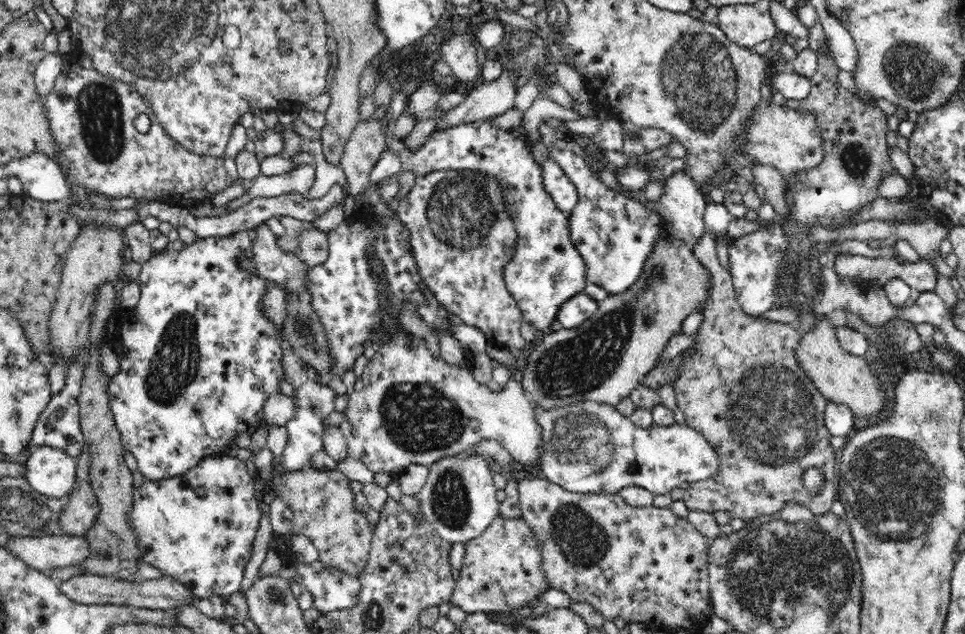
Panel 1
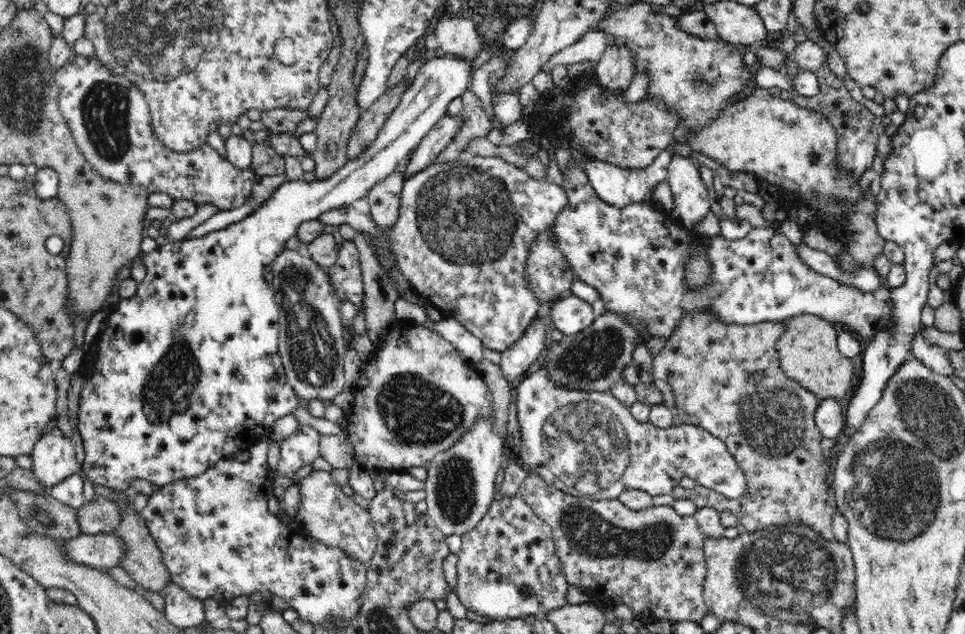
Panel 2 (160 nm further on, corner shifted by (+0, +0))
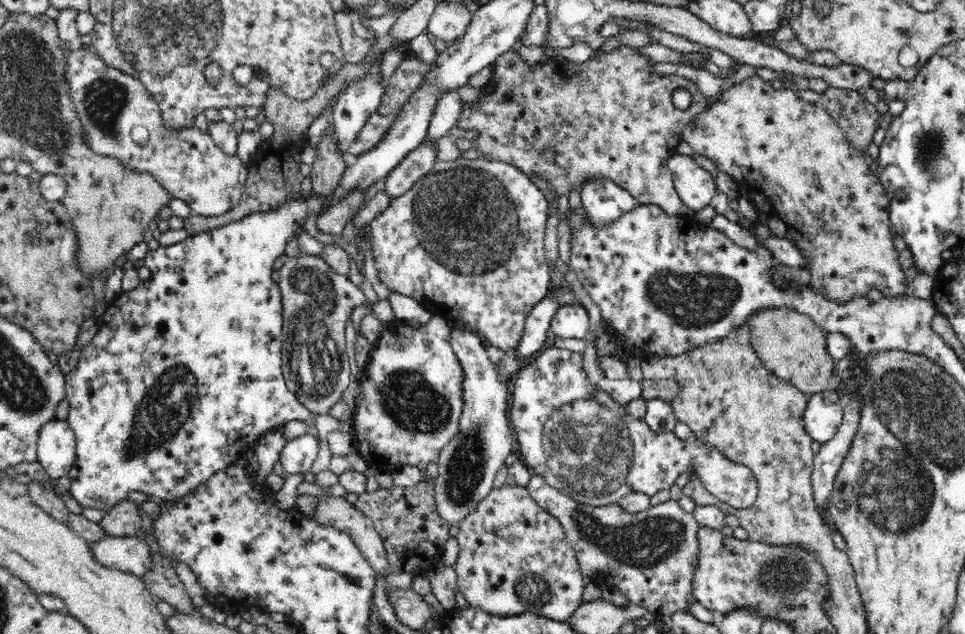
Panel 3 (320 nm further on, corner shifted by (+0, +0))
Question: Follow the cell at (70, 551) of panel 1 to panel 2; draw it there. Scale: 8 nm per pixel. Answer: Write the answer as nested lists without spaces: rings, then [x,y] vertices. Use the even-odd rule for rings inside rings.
[[[81,533],[74,538],[66,539],[64,547],[73,562],[98,570],[118,567],[121,558],[126,556],[122,539],[114,533]]]

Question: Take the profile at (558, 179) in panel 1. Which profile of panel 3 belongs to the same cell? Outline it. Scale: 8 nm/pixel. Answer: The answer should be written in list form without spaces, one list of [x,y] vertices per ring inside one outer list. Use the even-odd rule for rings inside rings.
[[[457,159],[454,161],[438,161],[434,168],[417,180],[408,192],[392,200],[384,212],[378,213],[368,226],[369,244],[375,258],[378,278],[386,284],[390,292],[398,292],[414,298],[433,315],[445,318],[449,324],[462,320],[469,328],[480,332],[492,346],[511,353],[520,340],[525,320],[535,304],[542,302],[550,285],[550,267],[544,253],[544,232],[547,223],[548,201],[542,190],[532,183],[518,165],[510,161],[481,159]]]

